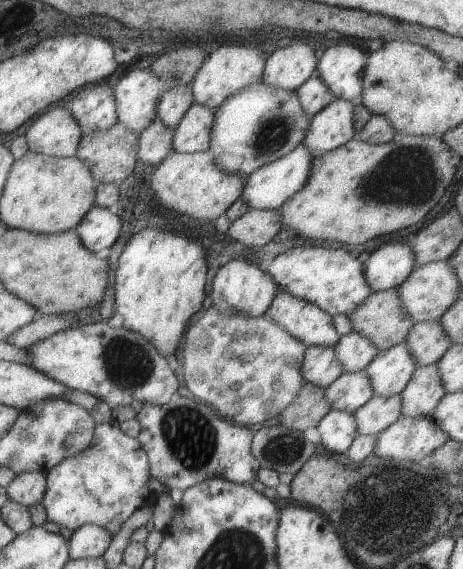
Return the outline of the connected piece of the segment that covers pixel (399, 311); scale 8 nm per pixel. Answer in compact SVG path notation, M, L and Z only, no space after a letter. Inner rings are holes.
M396 289L372 292L347 316L353 331L369 339L379 351L404 342L415 324L405 313Z

